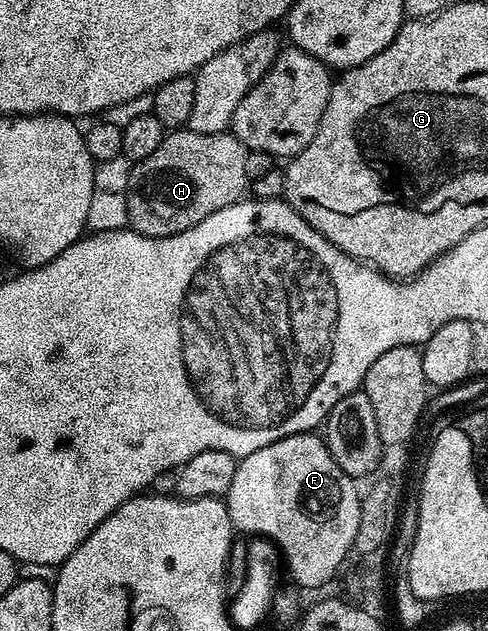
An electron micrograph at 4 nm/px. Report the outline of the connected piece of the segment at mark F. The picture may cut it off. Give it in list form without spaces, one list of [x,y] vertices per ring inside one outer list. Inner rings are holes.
[[[316,433],[292,434],[240,459],[235,468],[235,480],[231,480],[231,488],[223,501],[229,509],[234,531],[241,533],[242,530],[246,536],[268,539],[282,555],[285,553],[289,574],[298,582],[298,587],[321,586],[336,576],[337,569],[344,564],[345,557],[350,557],[355,544],[361,511],[357,486],[358,483],[335,464],[331,452]]]

